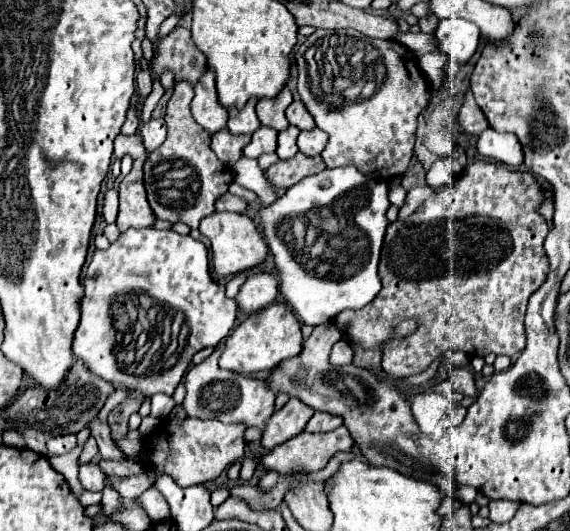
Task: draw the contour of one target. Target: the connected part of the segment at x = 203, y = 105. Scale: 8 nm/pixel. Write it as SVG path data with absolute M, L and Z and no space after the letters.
M208 69L202 79L194 87L194 101L192 101L192 115L198 125L202 125L208 133L216 133L226 129L228 109L220 105L216 95L216 81L214 71Z

